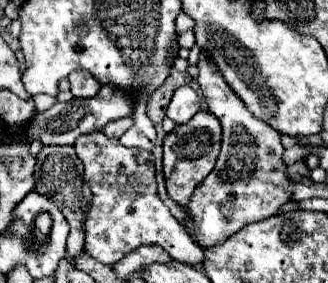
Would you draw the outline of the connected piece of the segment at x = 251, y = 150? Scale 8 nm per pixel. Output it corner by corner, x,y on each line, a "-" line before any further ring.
199,56
199,88
205,96
209,112
215,114
223,126
223,146
211,174
199,182
191,202
185,210
185,226
201,248
223,244
231,234
239,232
251,222
261,222
291,202
295,192
295,180
287,176
287,164
283,162
281,134
257,120
241,102
239,96
227,86
225,78
215,70
213,62

